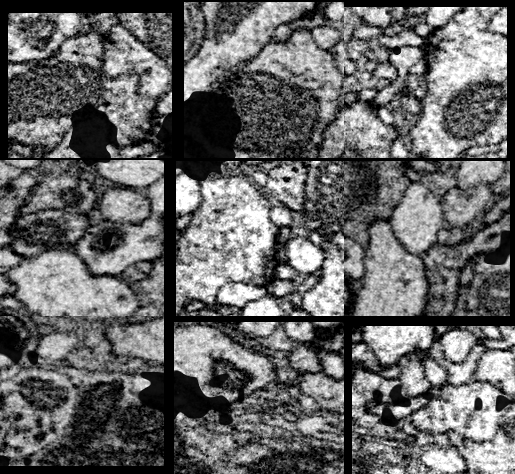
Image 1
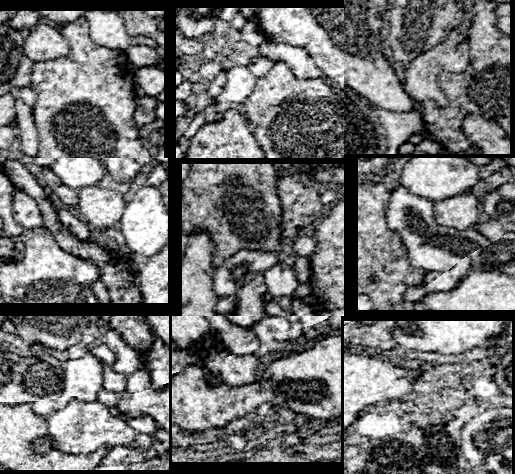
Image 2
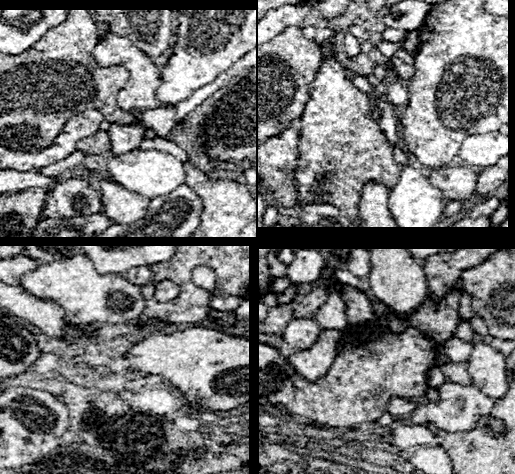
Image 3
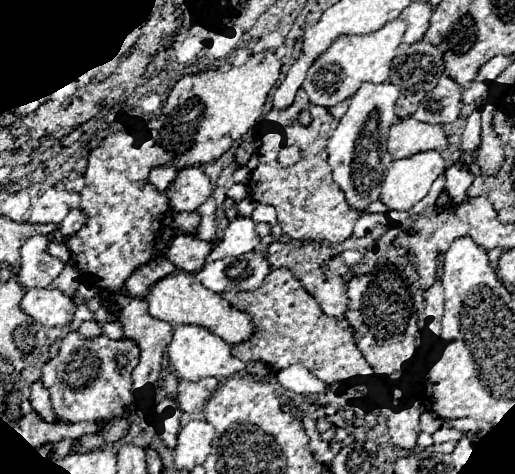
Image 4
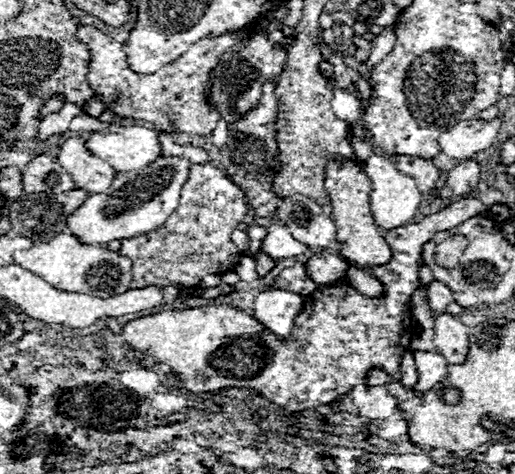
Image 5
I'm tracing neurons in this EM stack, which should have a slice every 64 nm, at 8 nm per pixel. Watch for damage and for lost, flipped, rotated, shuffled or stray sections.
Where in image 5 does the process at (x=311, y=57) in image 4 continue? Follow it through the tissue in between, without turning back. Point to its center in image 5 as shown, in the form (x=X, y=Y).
(x=35, y=296)

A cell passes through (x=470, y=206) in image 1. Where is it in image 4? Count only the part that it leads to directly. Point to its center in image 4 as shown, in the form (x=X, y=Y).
(x=190, y=395)

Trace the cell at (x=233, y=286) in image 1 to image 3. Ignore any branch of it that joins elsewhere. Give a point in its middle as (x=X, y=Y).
(x=221, y=303)

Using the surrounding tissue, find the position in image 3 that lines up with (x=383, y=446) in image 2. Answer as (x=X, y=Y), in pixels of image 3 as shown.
(x=150, y=422)

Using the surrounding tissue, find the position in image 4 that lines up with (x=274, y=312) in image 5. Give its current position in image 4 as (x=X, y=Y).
(x=187, y=189)

